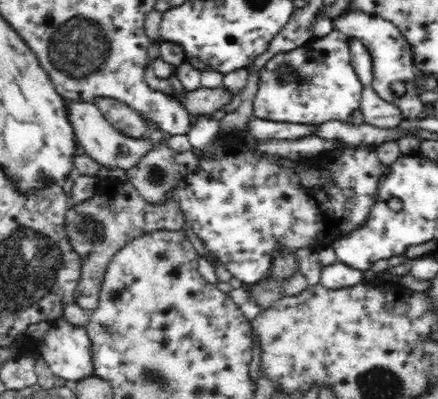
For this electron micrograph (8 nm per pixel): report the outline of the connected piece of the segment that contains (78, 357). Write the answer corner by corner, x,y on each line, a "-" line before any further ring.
64,316
55,318
52,322
47,322
47,324
48,329
45,330
39,340
36,340
33,351
48,363
51,371
58,377
59,381
71,380
78,382
92,375
94,369
91,362
91,342
87,328
66,321

